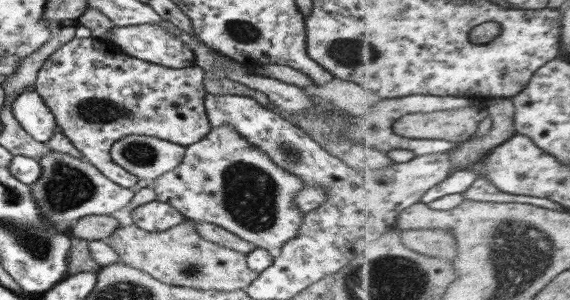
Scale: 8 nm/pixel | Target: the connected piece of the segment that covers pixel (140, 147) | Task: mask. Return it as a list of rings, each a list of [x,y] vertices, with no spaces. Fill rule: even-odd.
[[[128,135],[109,146],[111,161],[139,179],[155,179],[177,167],[184,147],[151,136]]]

